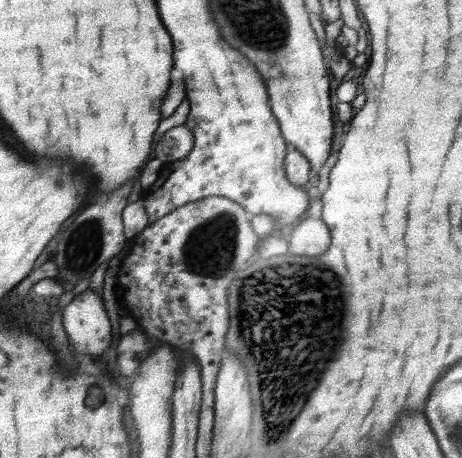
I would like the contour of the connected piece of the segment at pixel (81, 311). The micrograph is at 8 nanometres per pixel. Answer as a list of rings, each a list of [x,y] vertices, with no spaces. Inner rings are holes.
[[[92,289],[82,291],[63,307],[62,323],[74,351],[88,354],[92,360],[114,340],[102,296]]]

